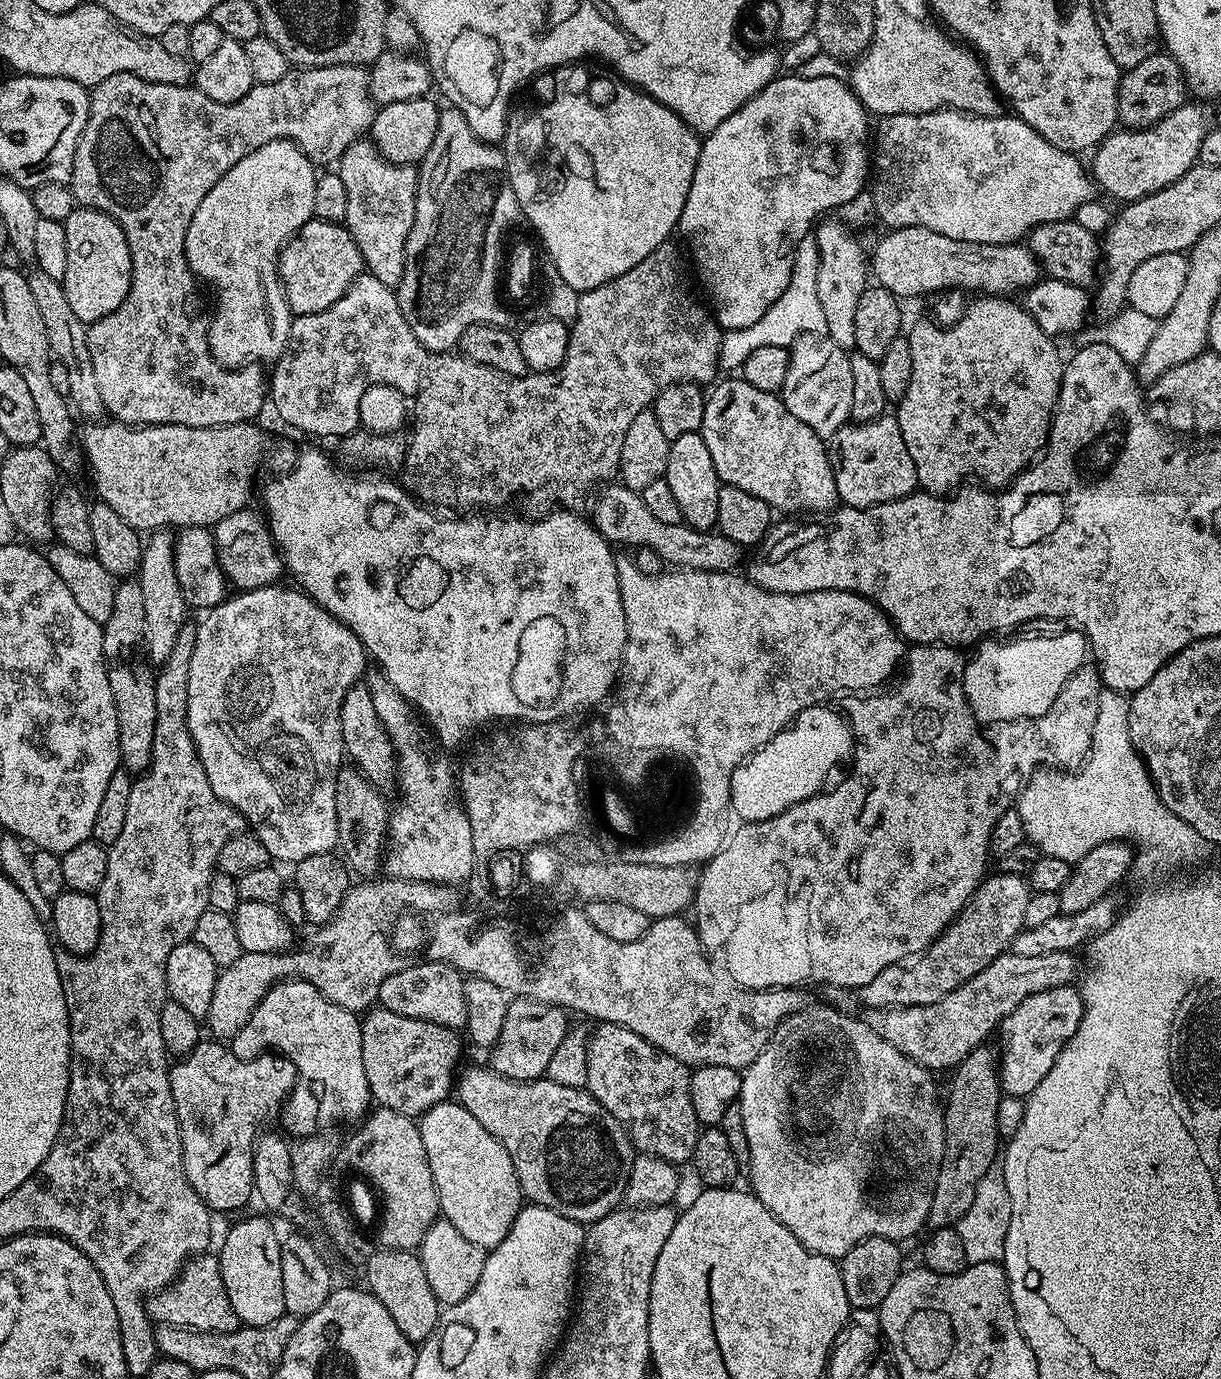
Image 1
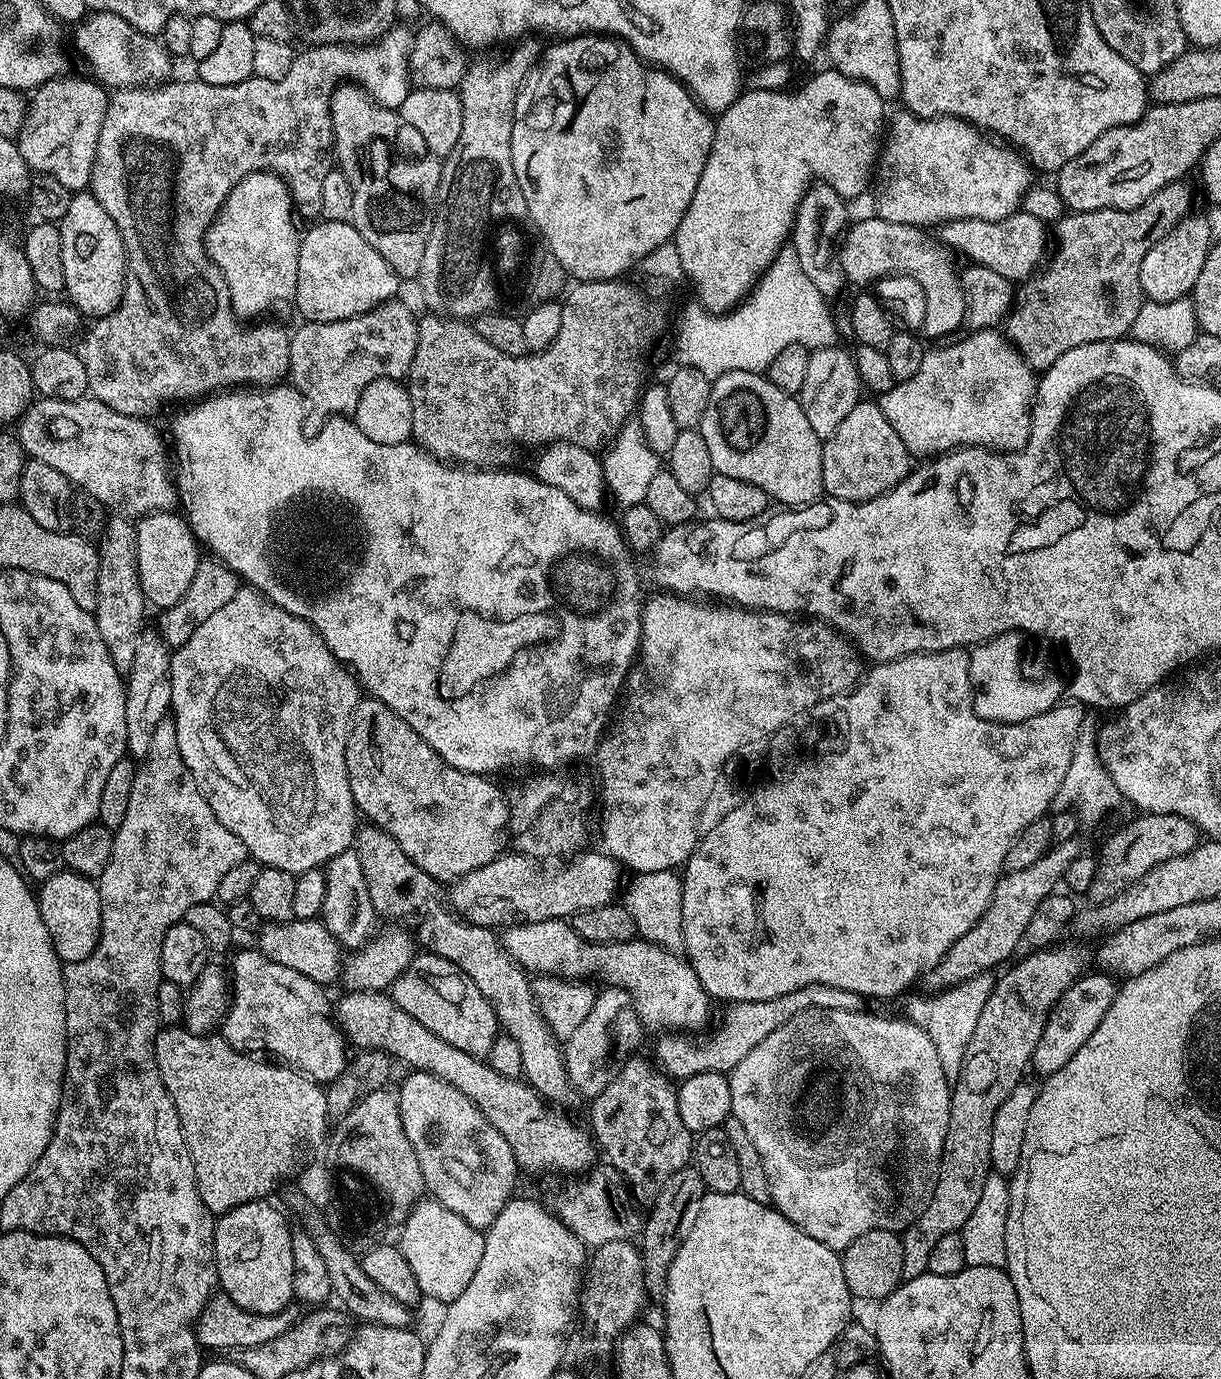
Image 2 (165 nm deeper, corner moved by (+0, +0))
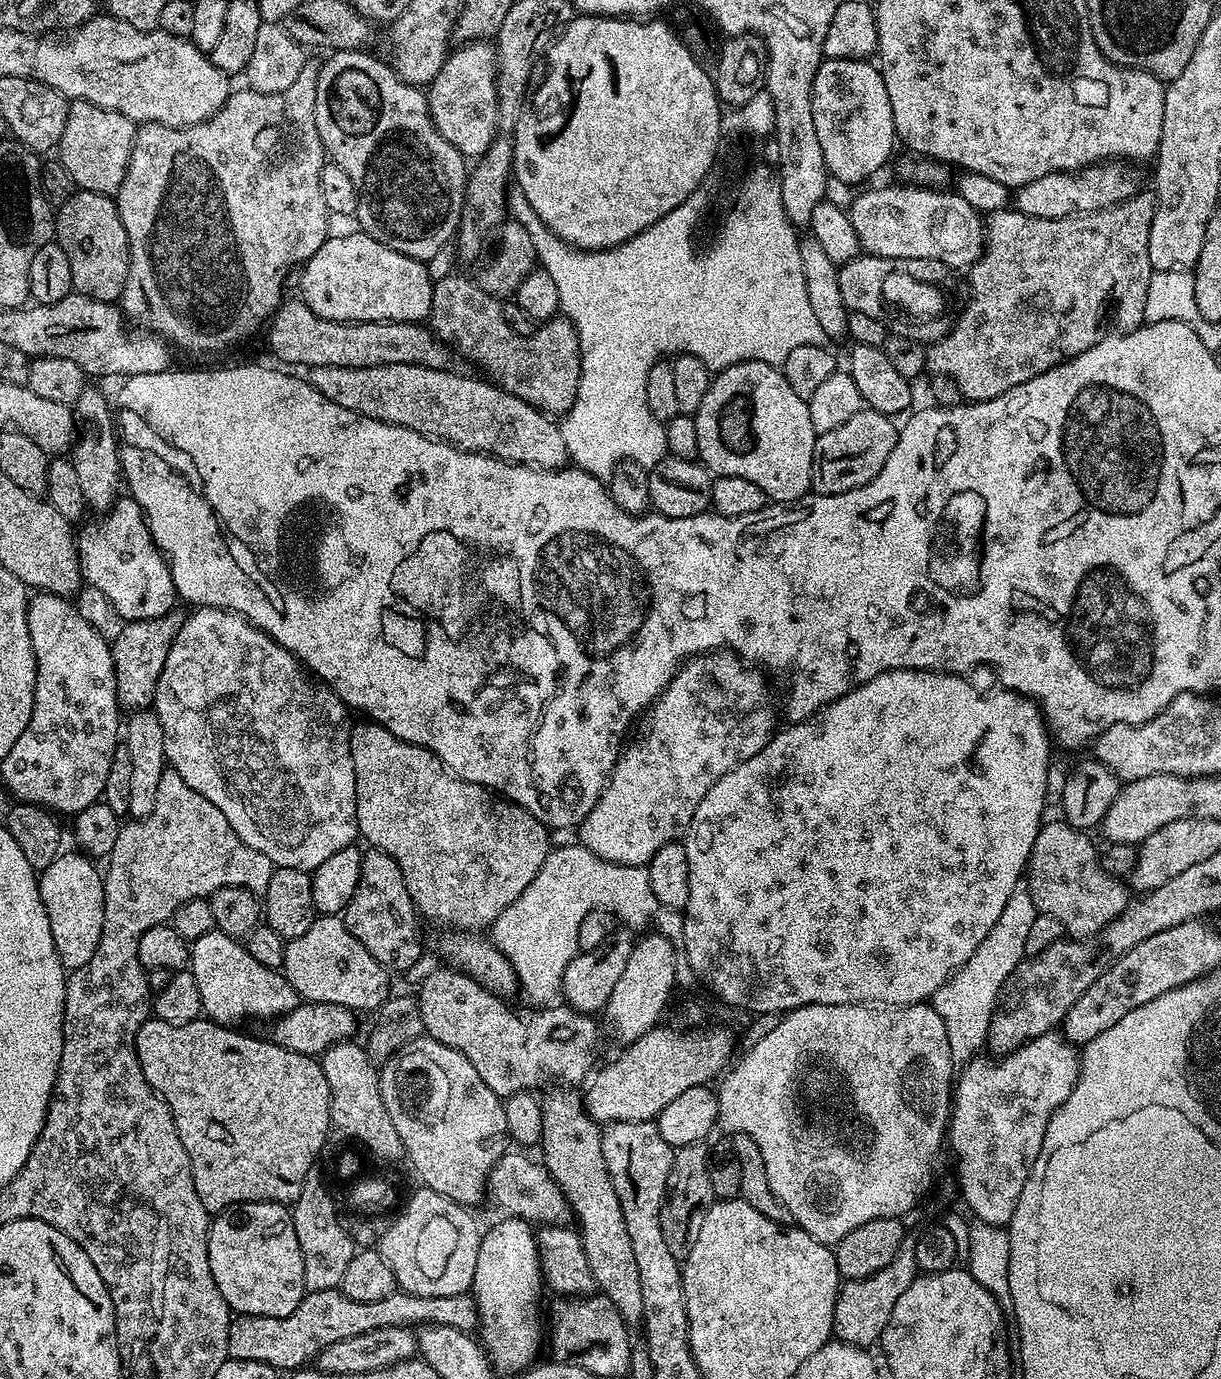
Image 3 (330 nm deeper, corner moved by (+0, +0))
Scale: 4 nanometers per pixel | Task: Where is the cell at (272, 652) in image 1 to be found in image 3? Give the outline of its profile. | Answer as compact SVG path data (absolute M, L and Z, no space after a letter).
M197 607L193 616L189 615L184 625L178 630L170 650L166 654L166 666L162 666L162 674L156 683L154 693L154 711L162 722L164 735L164 759L171 771L182 774L186 786L194 786L202 798L210 798L222 814L226 814L226 822L258 854L266 854L276 868L293 868L299 872L311 873L326 858L338 854L338 850L351 848L357 843L356 826L356 783L354 782L354 762L350 754L350 734L352 728L348 724L349 709L338 699L331 687L317 682L306 671L295 654L283 648L274 638L270 638L261 628L255 628L249 620L228 612L225 608Z

